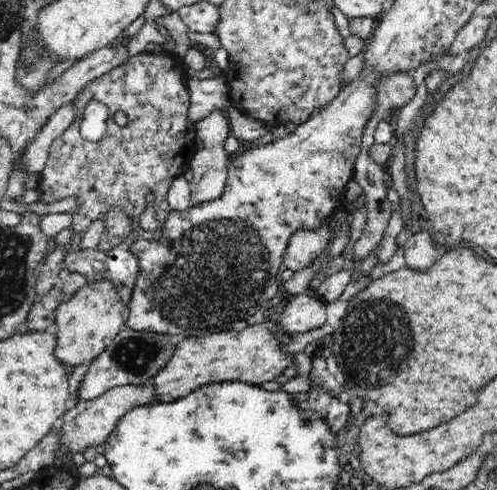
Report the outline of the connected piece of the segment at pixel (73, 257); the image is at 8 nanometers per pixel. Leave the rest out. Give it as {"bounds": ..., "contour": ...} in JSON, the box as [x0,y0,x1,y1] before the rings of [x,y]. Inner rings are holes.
{"bounds":[38,49,197,305],"contour":[[[150,49],[147,52],[136,54],[130,60],[118,68],[114,68],[110,73],[104,74],[101,78],[88,82],[86,87],[77,93],[75,104],[76,115],[74,122],[51,144],[47,166],[41,173],[41,180],[38,184],[39,201],[50,204],[58,202],[67,196],[77,196],[81,205],[79,209],[71,213],[72,240],[68,245],[68,254],[64,262],[60,264],[61,269],[87,275],[93,280],[109,280],[119,292],[123,304],[128,305],[132,290],[139,273],[139,260],[128,248],[118,244],[110,250],[100,251],[98,248],[80,250],[80,242],[84,238],[87,227],[91,222],[101,218],[104,212],[108,212],[112,206],[119,206],[126,214],[136,216],[146,208],[146,194],[154,195],[153,205],[160,226],[166,222],[166,214],[170,214],[173,208],[167,201],[168,191],[172,181],[179,176],[183,176],[185,166],[197,153],[197,136],[194,122],[189,117],[189,107],[191,104],[189,90],[187,87],[188,75],[186,75],[186,65],[174,52],[165,52],[160,49]],[[91,101],[100,102],[108,107],[110,114],[107,120],[107,130],[104,136],[97,141],[86,140],[79,131],[80,123],[84,116],[84,108]],[[118,111],[124,112],[128,121],[124,126],[119,126],[114,122],[114,114]]]}

